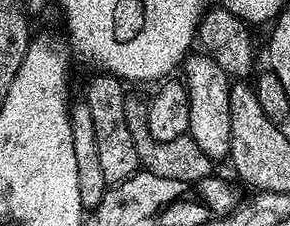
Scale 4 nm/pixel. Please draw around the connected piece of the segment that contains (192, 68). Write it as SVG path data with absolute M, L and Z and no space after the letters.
M206 53L188 54L181 64L182 78L188 91L189 123L186 134L193 141L197 141L205 157L213 161L226 160L231 154L233 141L233 117L229 117L229 93L232 80L213 61L213 57Z

